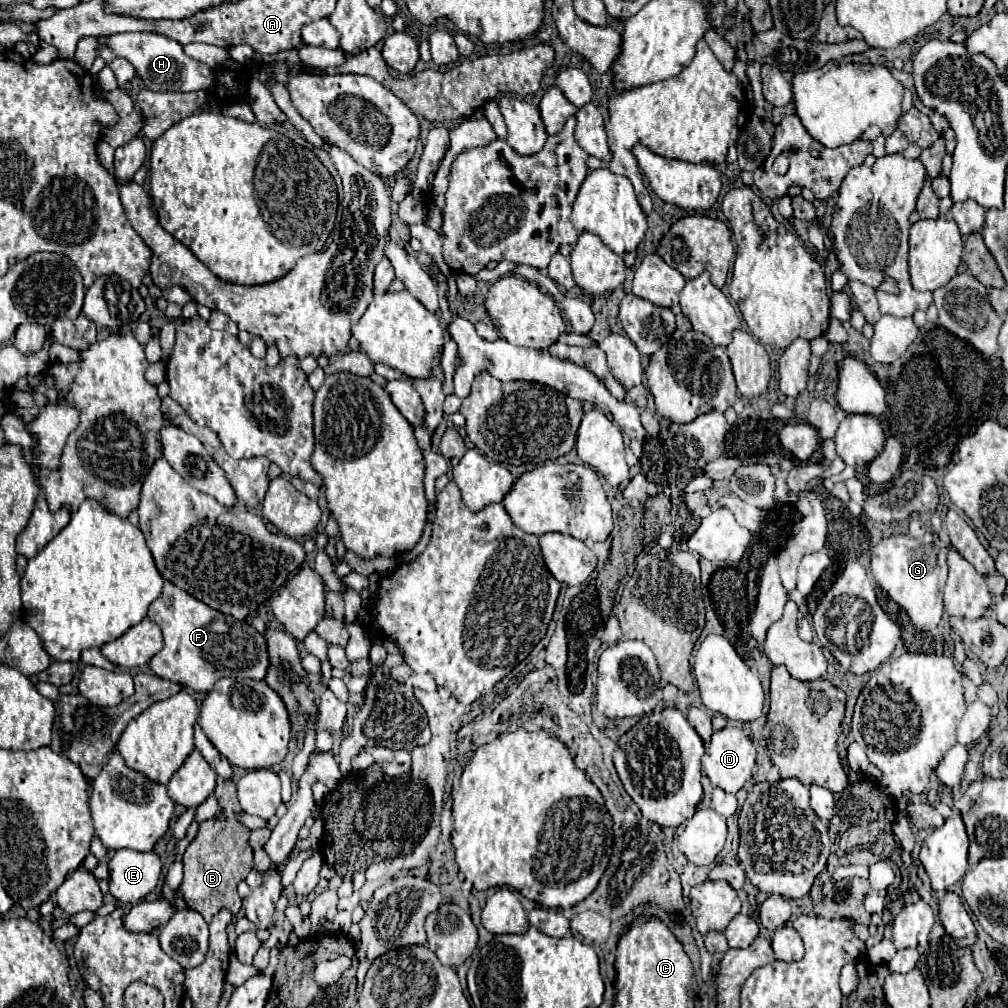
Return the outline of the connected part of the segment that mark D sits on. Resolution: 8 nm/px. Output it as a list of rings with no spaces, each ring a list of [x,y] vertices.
[[[726,725],[724,729],[716,731],[712,735],[710,747],[706,749],[706,753],[702,757],[702,769],[708,775],[708,779],[712,781],[712,785],[720,787],[728,793],[740,791],[744,787],[744,783],[748,779],[752,779],[754,767],[756,767],[756,747],[746,737],[746,733],[740,725]]]

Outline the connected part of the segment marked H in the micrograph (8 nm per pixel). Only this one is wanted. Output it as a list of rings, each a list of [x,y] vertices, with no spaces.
[[[116,33],[116,35],[100,35],[100,37],[82,37],[76,47],[76,63],[90,71],[98,51],[102,47],[110,47],[116,57],[128,59],[142,83],[152,91],[198,91],[208,89],[212,85],[212,69],[182,51],[182,45],[174,39],[168,39],[160,33]]]

